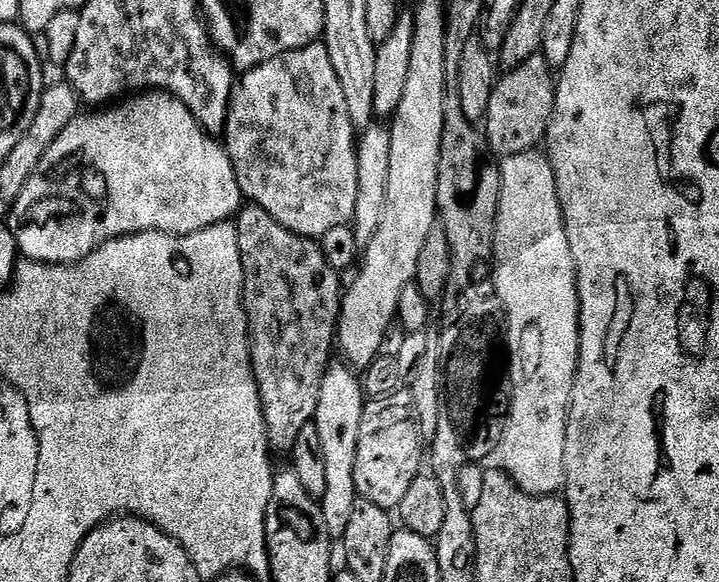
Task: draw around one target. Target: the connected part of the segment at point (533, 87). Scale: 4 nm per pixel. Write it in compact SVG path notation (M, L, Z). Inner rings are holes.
M542 54L526 58L522 66L507 69L497 79L490 94L488 114L482 121L482 131L497 157L530 152L545 143L554 114L556 82L554 70Z

